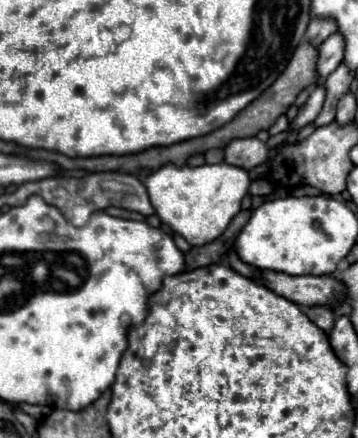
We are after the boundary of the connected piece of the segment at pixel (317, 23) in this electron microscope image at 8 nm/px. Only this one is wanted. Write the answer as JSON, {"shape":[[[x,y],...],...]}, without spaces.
{"shape":[[[312,18],[306,30],[306,40],[312,46],[320,46],[330,34],[336,32],[336,24],[328,18]]]}

